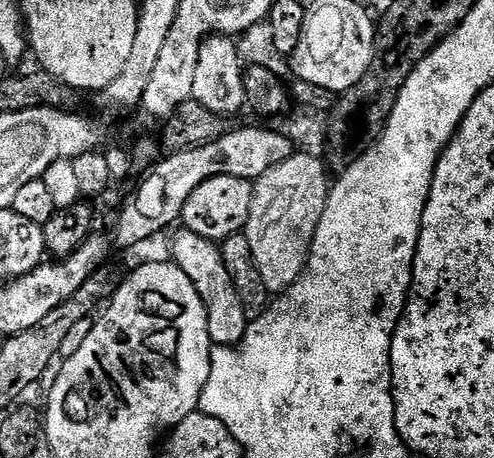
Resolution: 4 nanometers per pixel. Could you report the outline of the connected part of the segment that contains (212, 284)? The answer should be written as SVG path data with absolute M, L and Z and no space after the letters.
M181 228L173 238L172 261L195 284L195 292L199 292L199 300L203 300L203 308L207 312L207 332L213 346L238 346L247 332L250 319L243 312L243 300L239 300L239 292L235 292L235 284L231 280L231 272L223 264L221 247L218 243L207 240L195 232Z

